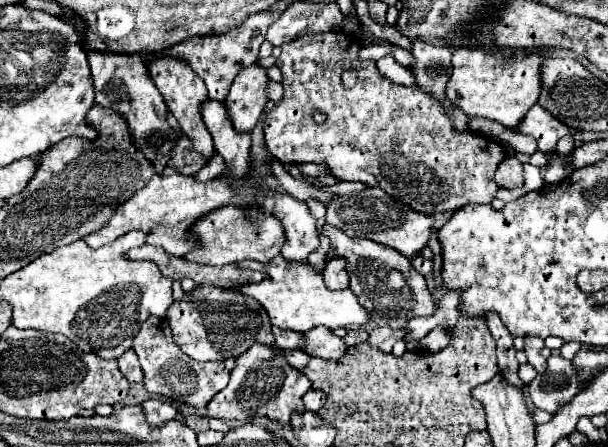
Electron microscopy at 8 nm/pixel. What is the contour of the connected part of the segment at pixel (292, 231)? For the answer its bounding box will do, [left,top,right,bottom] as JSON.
[273,194,319,262]

